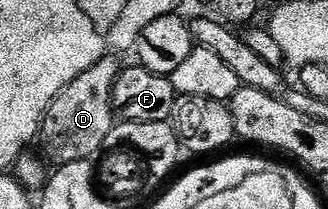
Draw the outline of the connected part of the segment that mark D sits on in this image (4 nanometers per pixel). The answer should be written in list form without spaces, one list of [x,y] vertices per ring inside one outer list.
[[[107,54],[96,62],[96,66],[88,66],[80,78],[74,78],[60,90],[57,98],[50,101],[48,110],[42,119],[40,145],[46,151],[45,159],[54,166],[90,160],[97,152],[101,153],[106,146],[108,134],[113,130],[116,117],[112,106],[112,90],[116,86],[116,78],[120,71],[113,55]]]

